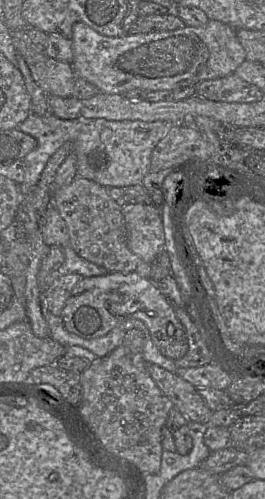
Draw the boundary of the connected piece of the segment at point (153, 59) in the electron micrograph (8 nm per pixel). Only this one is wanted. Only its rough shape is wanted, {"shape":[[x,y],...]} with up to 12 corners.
{"shape":[[217,20],[122,37],[83,22],[71,65],[100,93],[173,90],[246,60]]}

